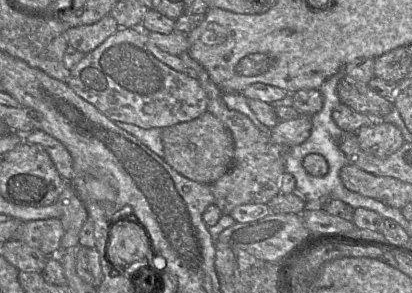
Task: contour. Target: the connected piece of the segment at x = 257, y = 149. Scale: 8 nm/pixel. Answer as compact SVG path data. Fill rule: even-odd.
M189 51L179 55L189 68L190 76L200 83L207 96L207 112L218 118L231 132L234 140L234 158L230 169L218 180L212 183L214 204L224 215L244 204L268 204L280 193L280 184L285 173L284 151L274 143L270 135L262 133L244 114L230 110L223 101L223 92L213 83L204 67L194 60Z

